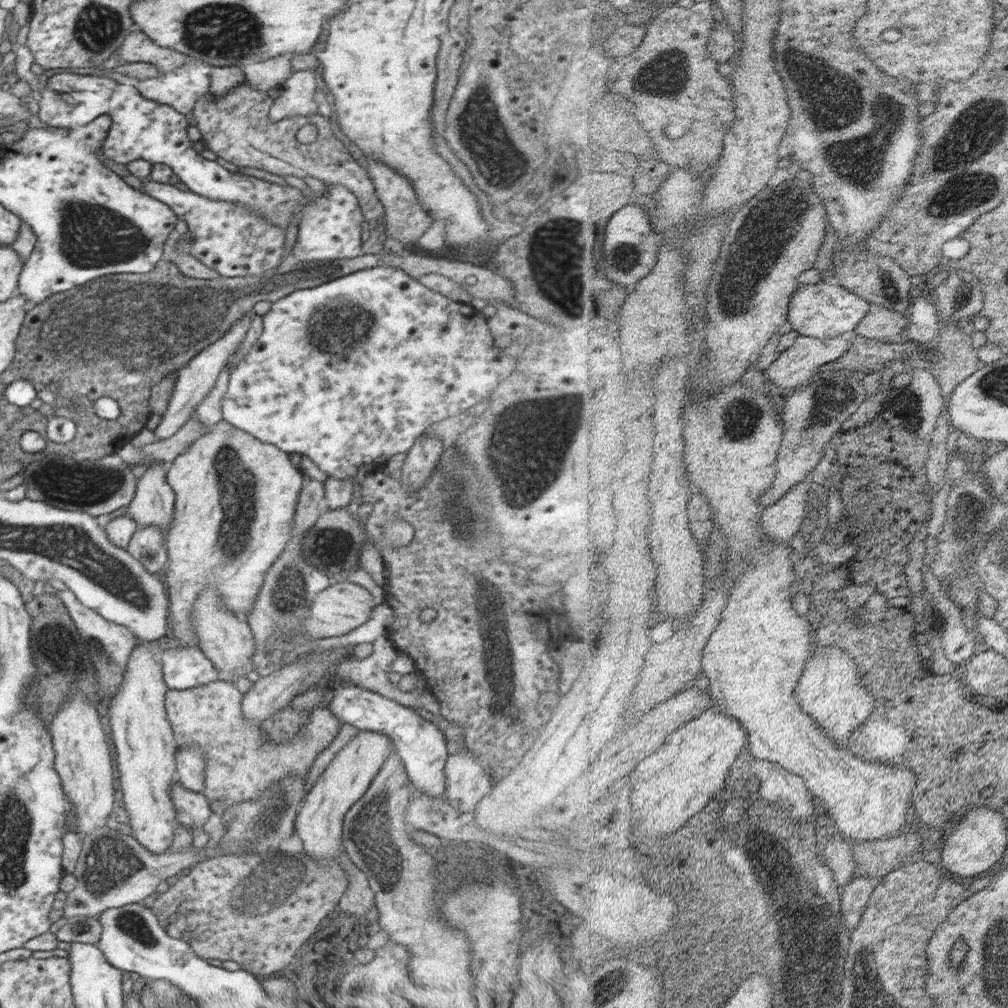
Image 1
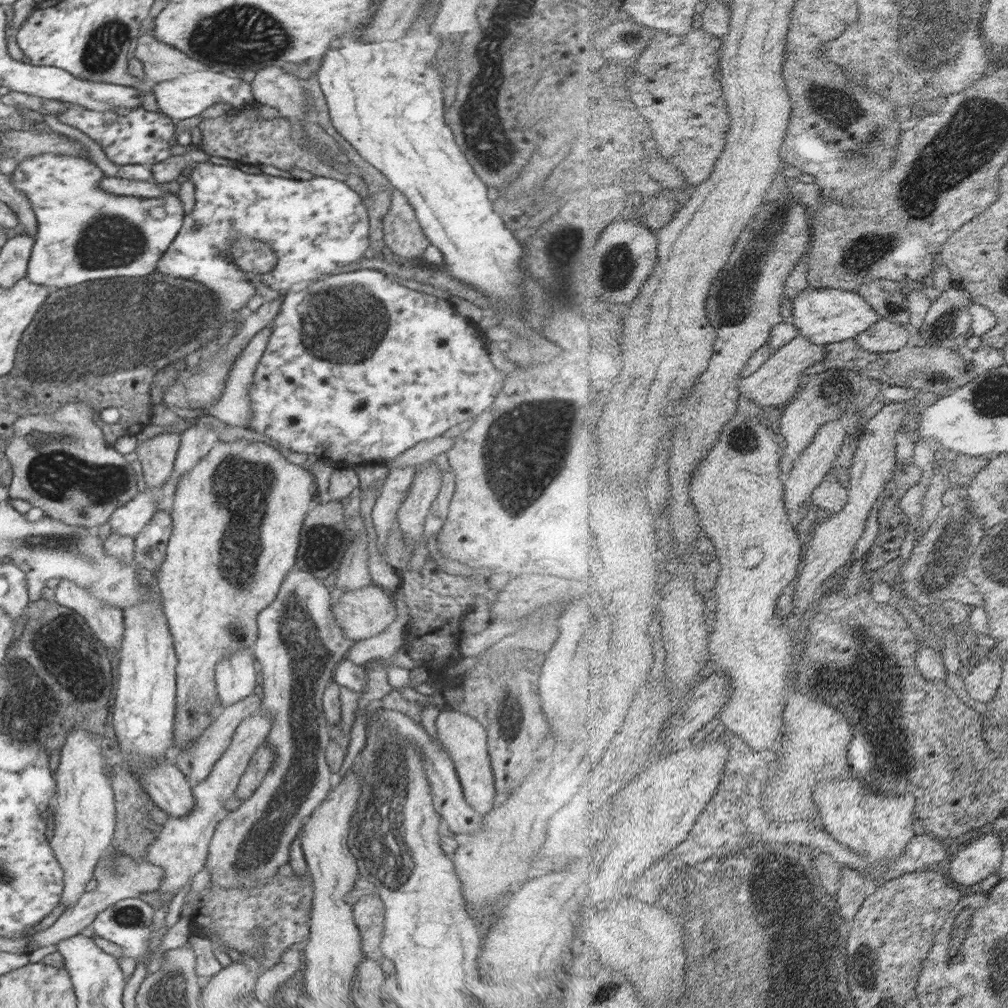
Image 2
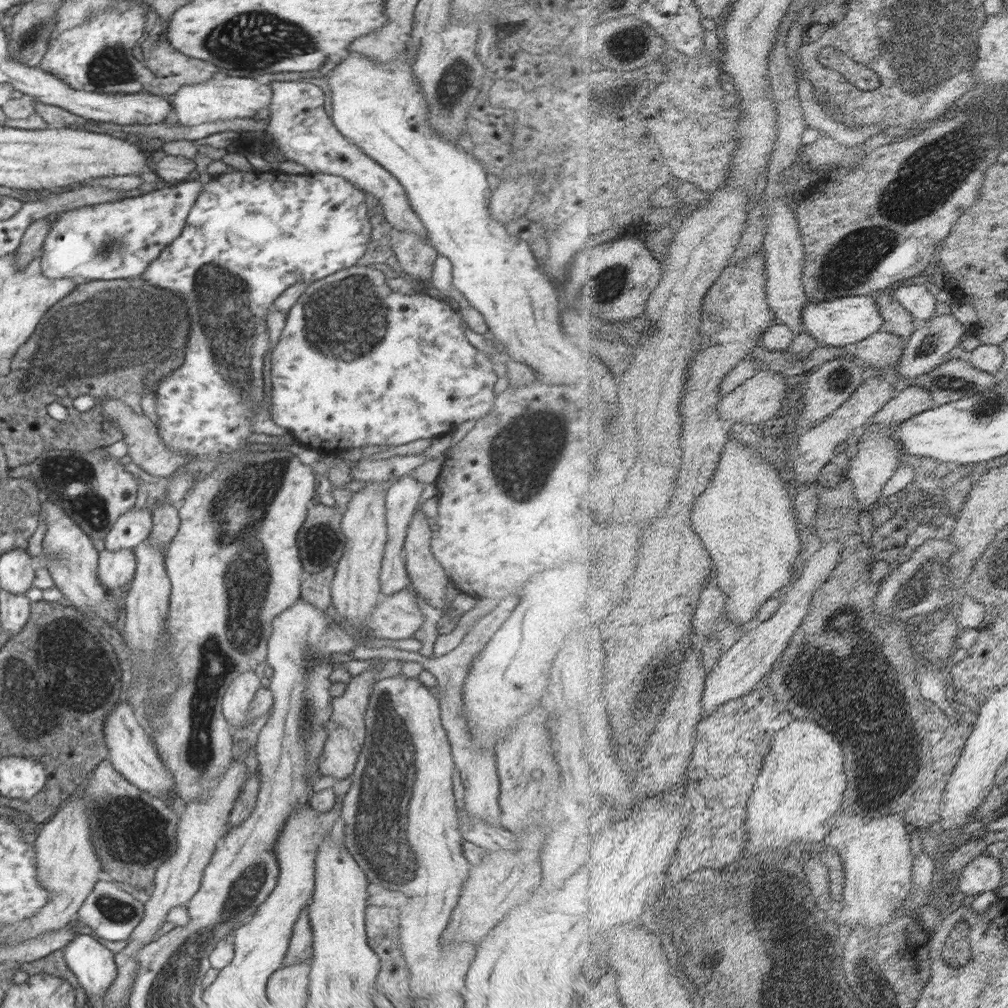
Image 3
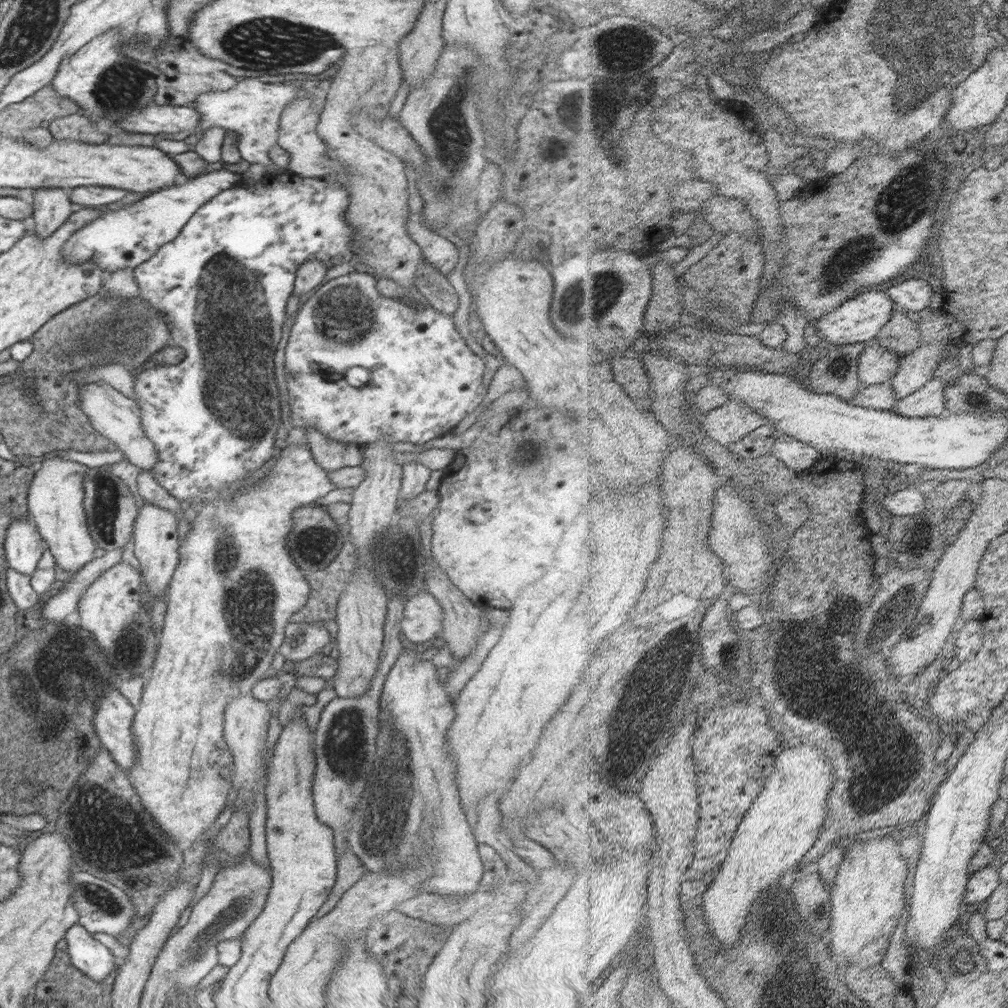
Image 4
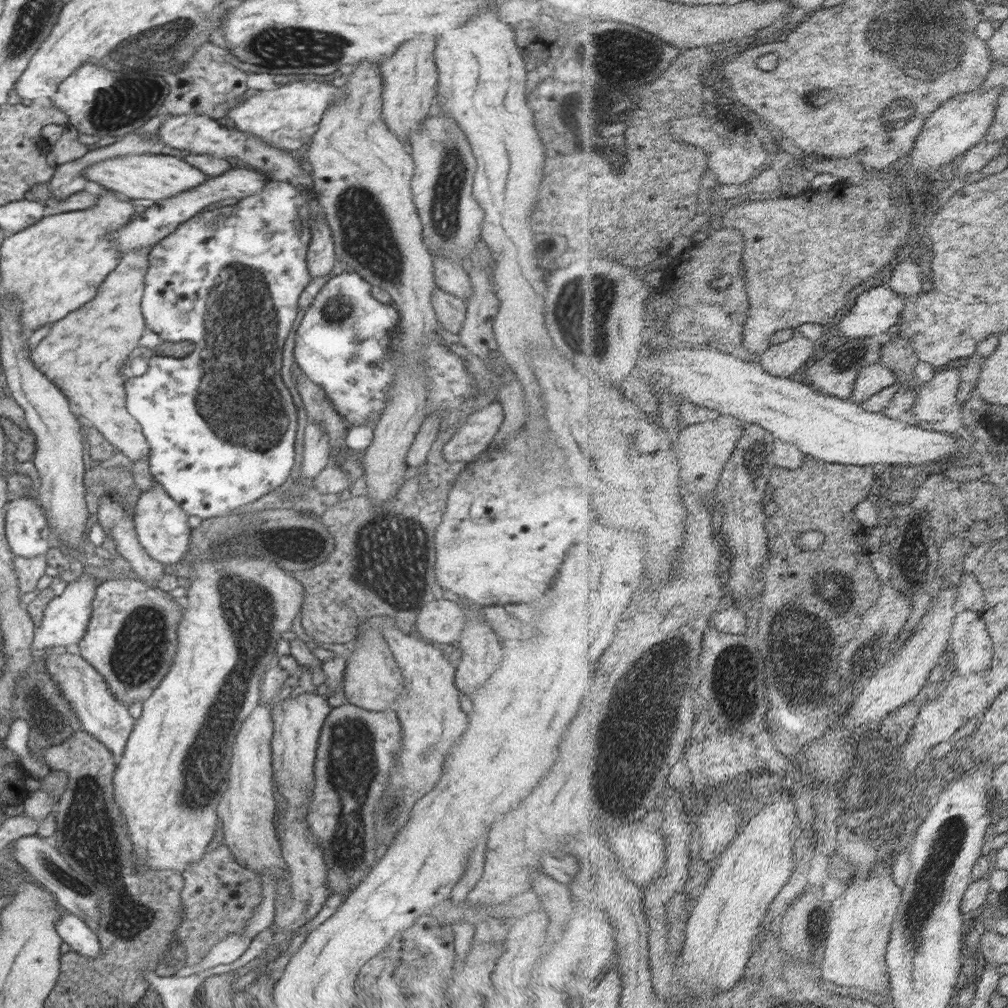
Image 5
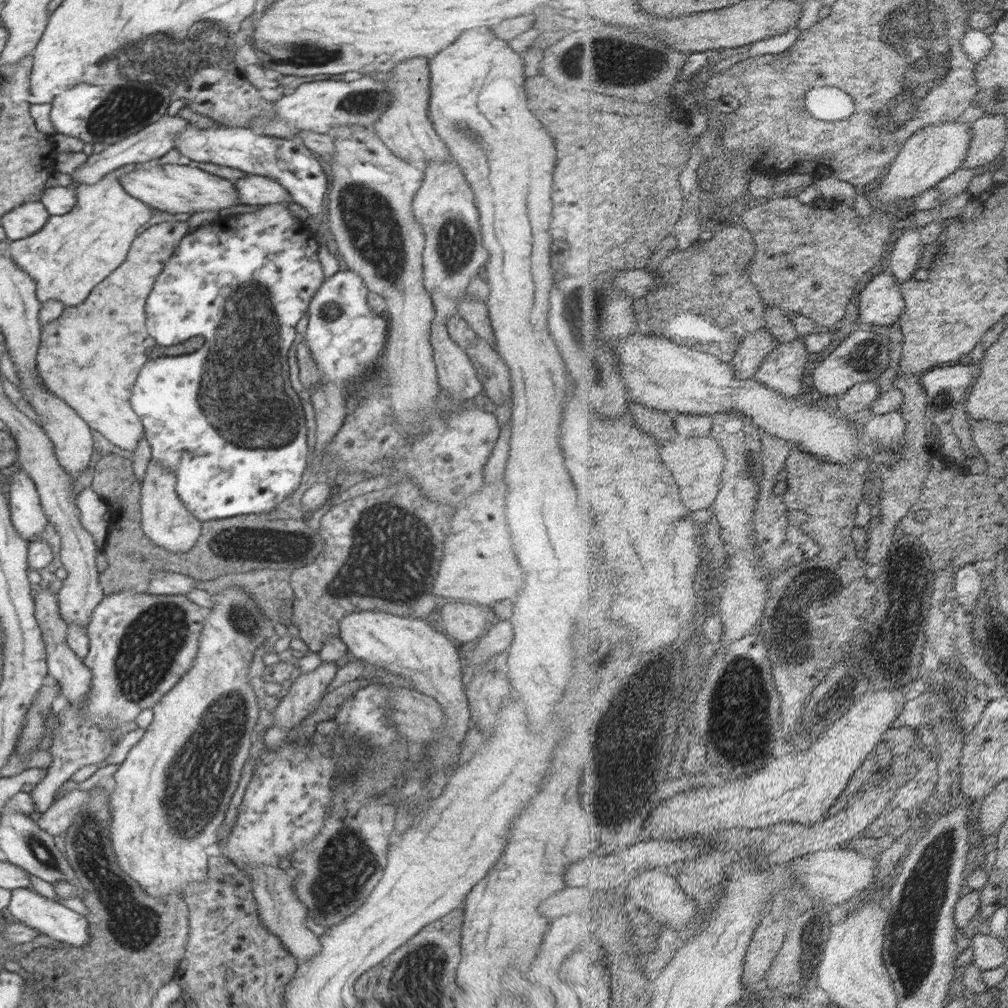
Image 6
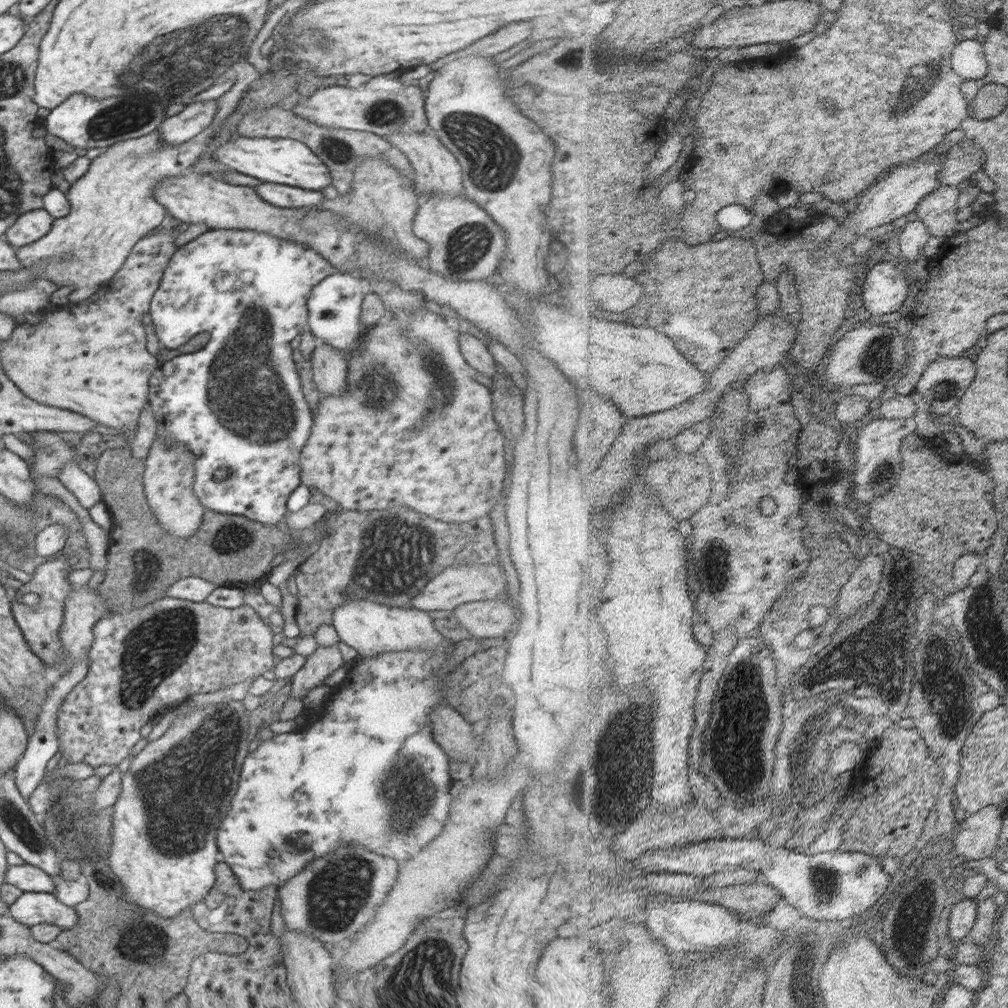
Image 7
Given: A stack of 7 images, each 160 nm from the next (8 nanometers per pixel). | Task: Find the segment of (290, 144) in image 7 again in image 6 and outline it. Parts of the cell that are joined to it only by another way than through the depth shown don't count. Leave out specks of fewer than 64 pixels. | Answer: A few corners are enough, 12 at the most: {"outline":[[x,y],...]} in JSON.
{"outline":[[191,125],[174,149],[271,178],[328,228],[328,188],[301,139],[248,127]]}

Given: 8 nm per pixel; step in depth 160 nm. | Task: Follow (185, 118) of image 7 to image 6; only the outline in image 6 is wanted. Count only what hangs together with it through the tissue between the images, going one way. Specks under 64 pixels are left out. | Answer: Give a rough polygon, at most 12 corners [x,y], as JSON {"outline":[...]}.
{"outline":[[162,115],[133,136],[93,152],[70,174],[95,184],[124,165],[153,163],[190,122]]}

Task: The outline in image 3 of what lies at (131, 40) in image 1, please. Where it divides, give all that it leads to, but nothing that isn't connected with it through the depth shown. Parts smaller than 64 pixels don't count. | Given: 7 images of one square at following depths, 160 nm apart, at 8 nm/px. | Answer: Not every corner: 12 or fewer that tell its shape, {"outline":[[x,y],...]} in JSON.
{"outline":[[145,36],[144,63],[156,76],[141,92],[170,98],[183,84],[218,74],[216,65]]}

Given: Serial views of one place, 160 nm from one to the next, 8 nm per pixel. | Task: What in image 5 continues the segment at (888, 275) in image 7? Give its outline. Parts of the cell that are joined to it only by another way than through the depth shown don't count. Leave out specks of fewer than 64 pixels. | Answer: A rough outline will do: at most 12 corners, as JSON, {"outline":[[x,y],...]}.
{"outline":[[892,284],[868,289],[840,322],[850,338],[886,336],[906,310]]}

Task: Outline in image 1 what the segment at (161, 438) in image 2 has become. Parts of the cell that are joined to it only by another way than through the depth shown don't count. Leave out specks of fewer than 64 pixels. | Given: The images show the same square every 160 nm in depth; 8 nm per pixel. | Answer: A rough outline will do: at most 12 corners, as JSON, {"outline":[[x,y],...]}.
{"outline":[[148,463],[137,478],[128,516],[154,526],[166,547],[175,492],[168,464]]}

